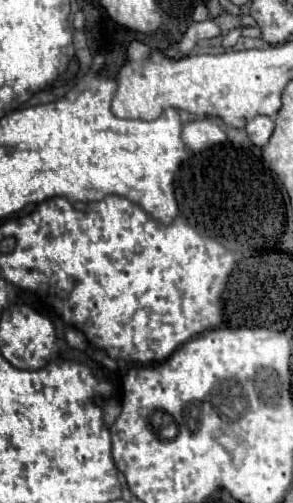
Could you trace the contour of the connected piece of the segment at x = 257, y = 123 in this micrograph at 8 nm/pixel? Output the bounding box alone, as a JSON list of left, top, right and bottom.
[247,116,273,146]

